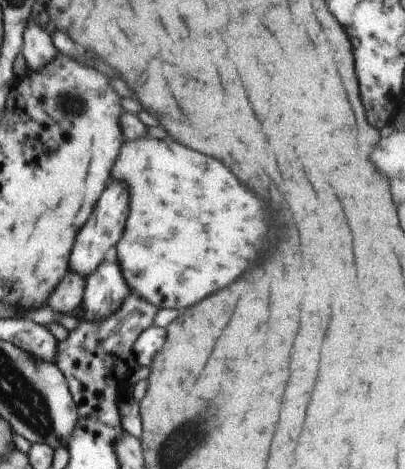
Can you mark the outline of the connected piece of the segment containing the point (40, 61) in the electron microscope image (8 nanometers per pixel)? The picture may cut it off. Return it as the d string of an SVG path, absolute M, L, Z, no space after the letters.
M28 19L23 32L23 57L27 61L28 72L36 72L47 65L58 54L47 29Z

